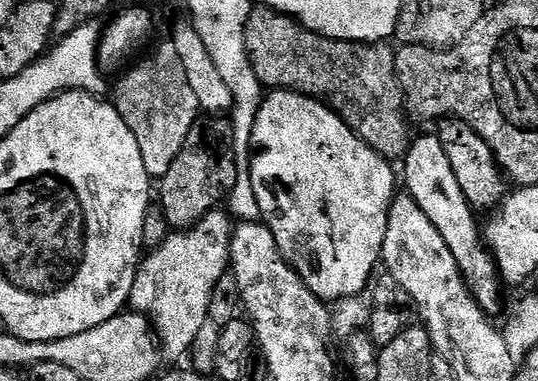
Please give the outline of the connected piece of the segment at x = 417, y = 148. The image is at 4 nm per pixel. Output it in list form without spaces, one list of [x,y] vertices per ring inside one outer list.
[[[437,134],[422,136],[419,140],[417,137],[406,151],[402,166],[400,176],[406,179],[405,191],[420,206],[420,210],[432,218],[432,226],[436,226],[444,242],[448,242],[448,250],[452,250],[452,258],[456,258],[468,290],[482,311],[491,318],[497,317],[497,312],[502,308],[504,281],[498,271],[498,264],[484,243],[480,224],[478,228],[478,220],[474,217],[477,216],[475,209],[464,198],[464,190],[460,190],[460,182],[456,182],[452,162],[448,162],[448,154],[444,154],[444,146],[440,146]]]

